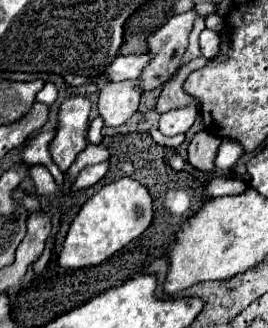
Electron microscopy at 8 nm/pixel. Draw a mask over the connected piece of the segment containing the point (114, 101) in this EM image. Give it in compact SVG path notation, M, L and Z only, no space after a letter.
M120 81L104 85L98 99L98 109L104 125L108 127L122 125L130 115L138 111L140 95L142 93L136 89L136 81Z

